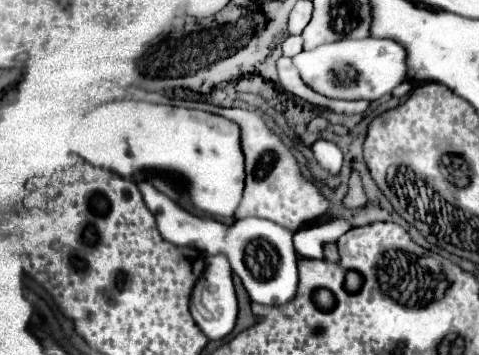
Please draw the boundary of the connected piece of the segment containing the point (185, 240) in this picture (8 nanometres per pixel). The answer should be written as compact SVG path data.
M139 180L137 186L143 194L147 208L155 216L159 234L167 242L175 246L189 246L205 254L225 254L229 258L233 272L241 278L253 302L285 304L293 298L297 290L297 252L291 242L291 230L285 230L283 226L277 226L275 222L263 218L243 218L235 220L233 224L221 224L213 218L199 218L177 206L151 182Z

